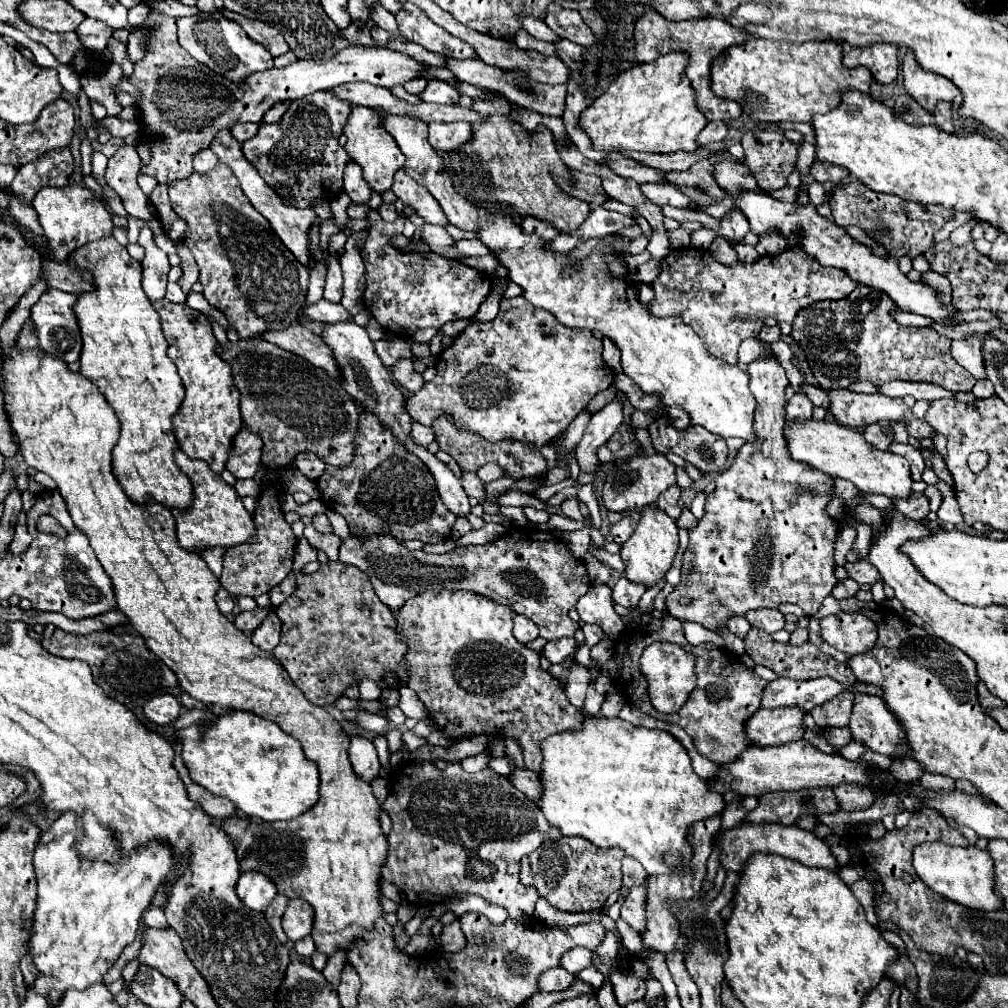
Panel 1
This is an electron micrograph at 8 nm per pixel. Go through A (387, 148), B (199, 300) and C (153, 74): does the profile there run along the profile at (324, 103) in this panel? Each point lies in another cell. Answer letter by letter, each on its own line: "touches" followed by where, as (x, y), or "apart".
A: touches (347, 119)
B: apart
C: touches (309, 94)

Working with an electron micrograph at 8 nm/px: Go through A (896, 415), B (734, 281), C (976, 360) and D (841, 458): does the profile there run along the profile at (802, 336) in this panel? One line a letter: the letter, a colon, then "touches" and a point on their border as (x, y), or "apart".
A: touches (837, 389)
B: touches (823, 299)
C: touches (960, 365)
D: apart

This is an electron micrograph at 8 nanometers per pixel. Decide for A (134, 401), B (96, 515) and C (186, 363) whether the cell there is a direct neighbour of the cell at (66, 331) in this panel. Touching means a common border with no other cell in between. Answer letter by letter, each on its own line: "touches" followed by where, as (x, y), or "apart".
A: touches (79, 327)
B: touches (53, 355)
C: apart

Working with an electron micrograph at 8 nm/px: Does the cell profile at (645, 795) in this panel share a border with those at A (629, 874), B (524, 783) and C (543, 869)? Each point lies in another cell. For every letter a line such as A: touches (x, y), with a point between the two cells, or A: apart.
A: touches (640, 863)
B: touches (542, 790)
C: touches (596, 846)

